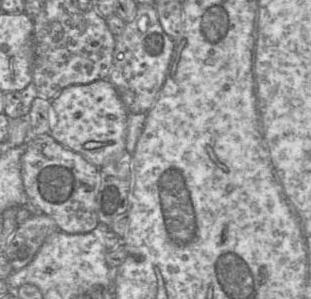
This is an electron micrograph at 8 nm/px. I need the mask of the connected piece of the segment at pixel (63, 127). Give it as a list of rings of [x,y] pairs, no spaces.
[[[108,79],[68,86],[51,100],[51,104],[50,135],[96,167],[103,166],[111,156],[125,150],[128,112]]]

